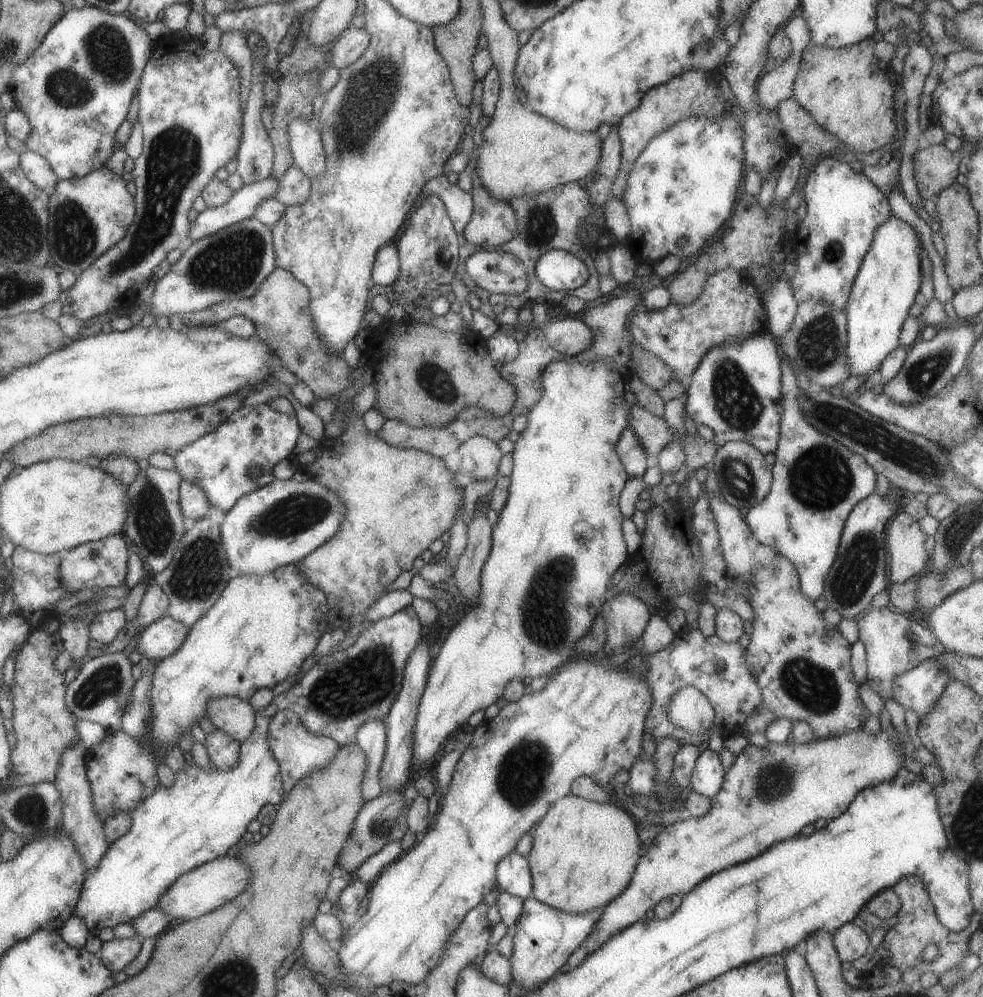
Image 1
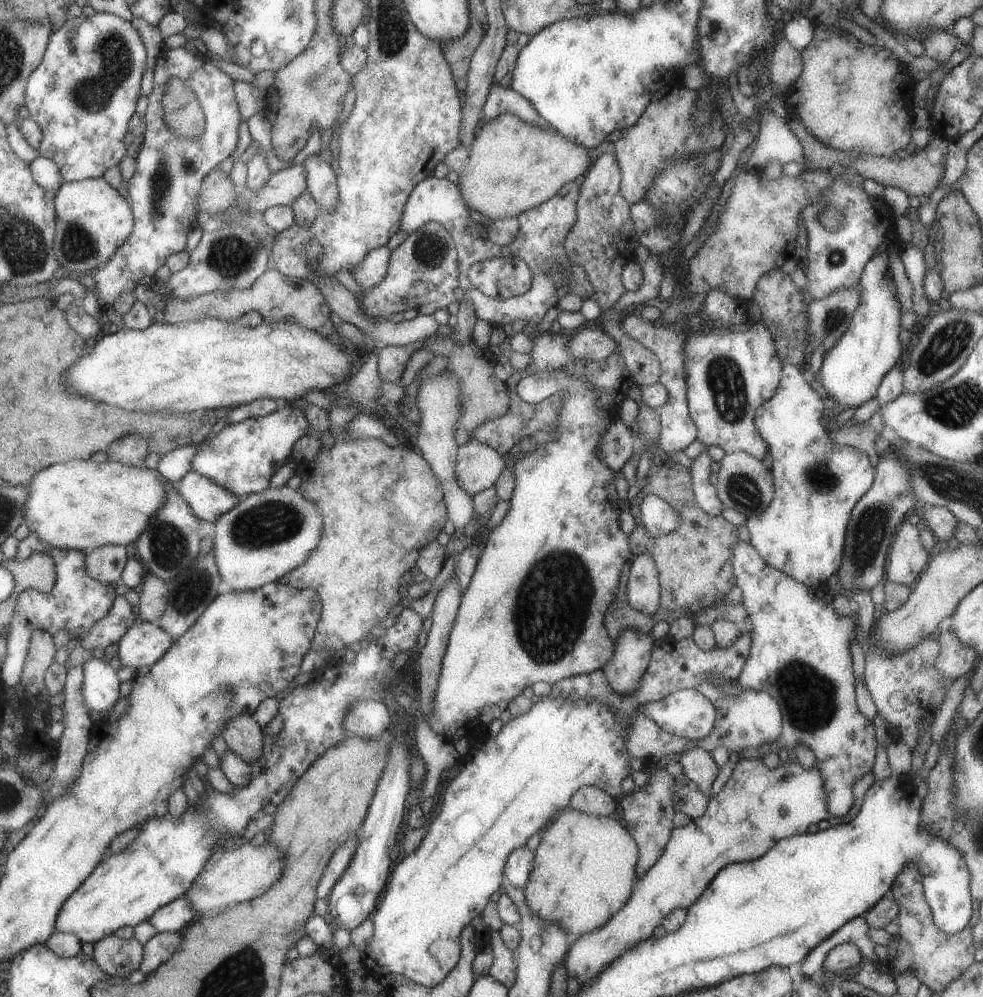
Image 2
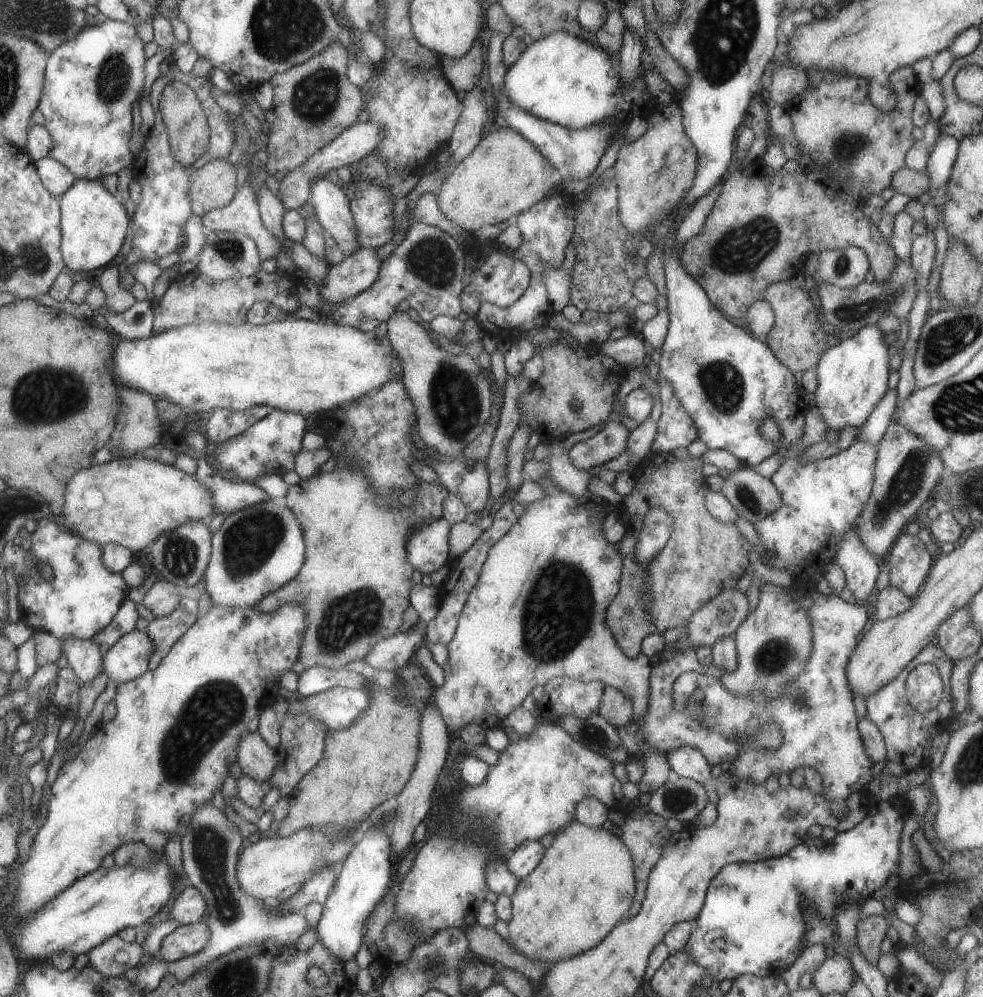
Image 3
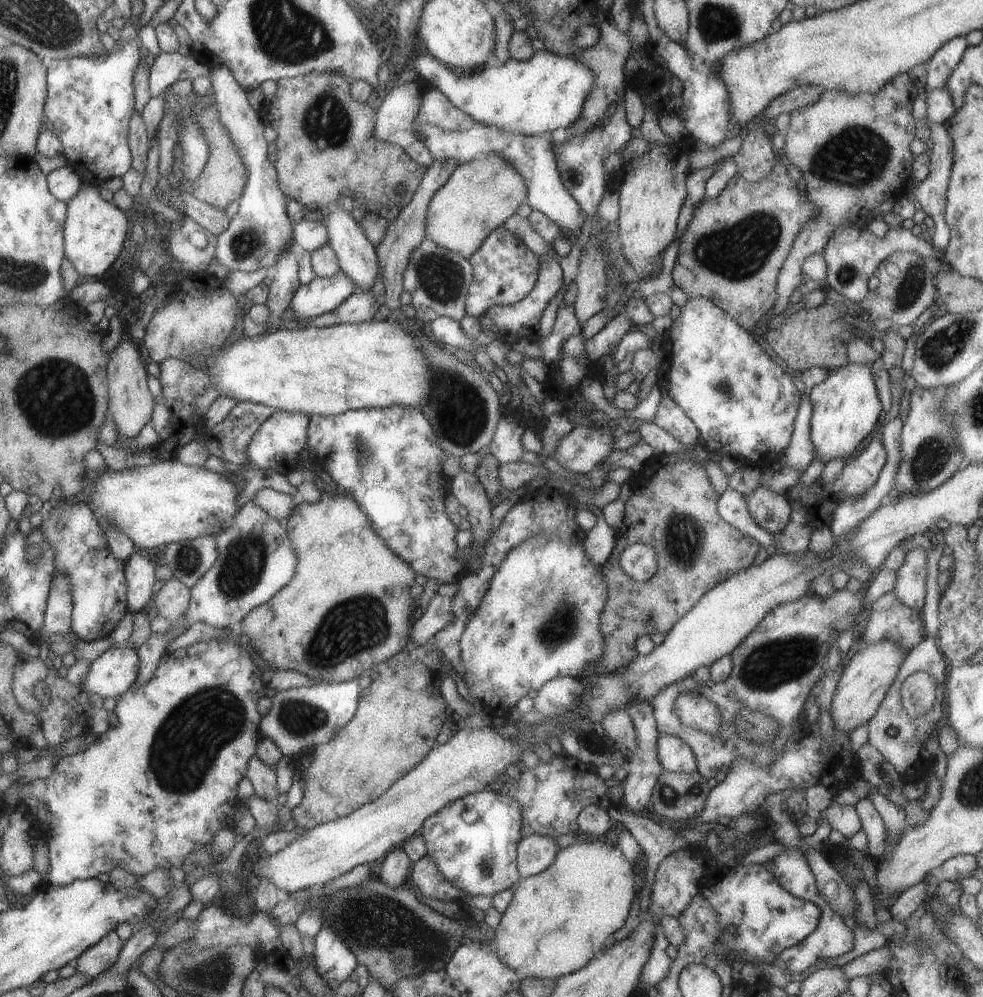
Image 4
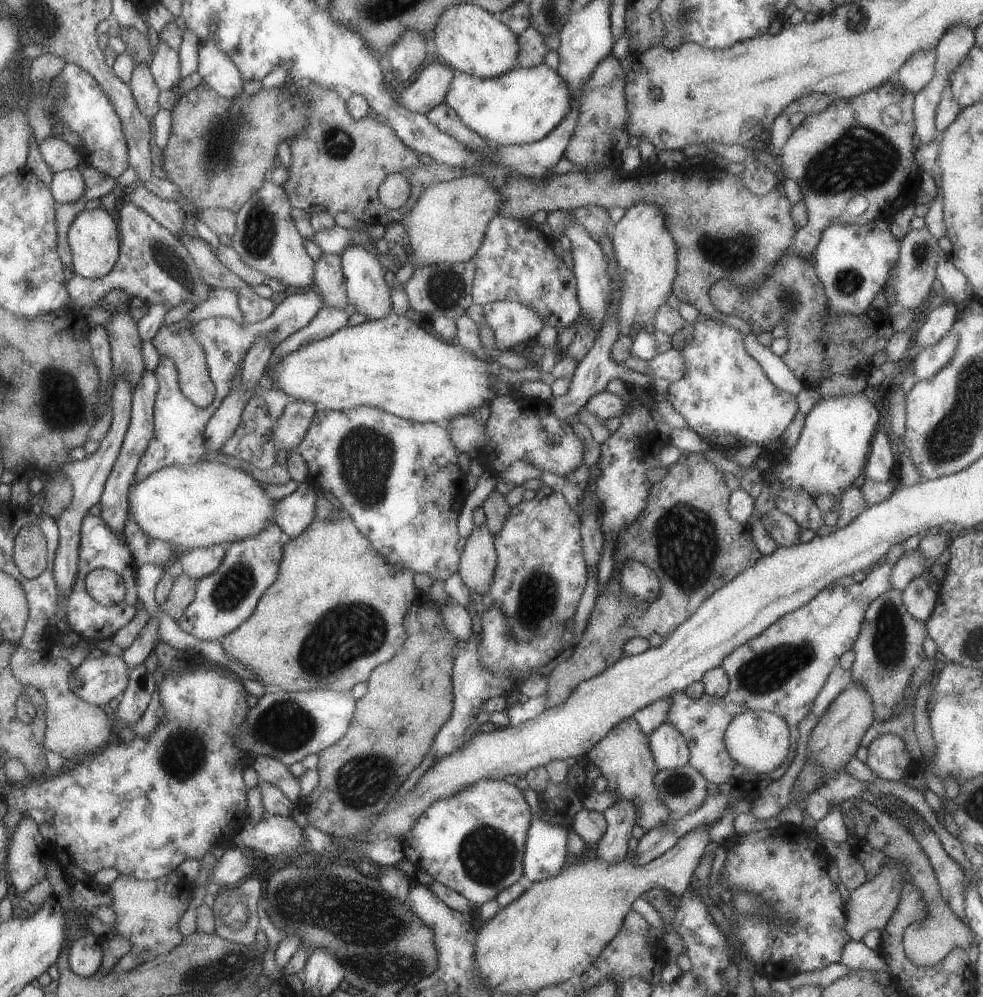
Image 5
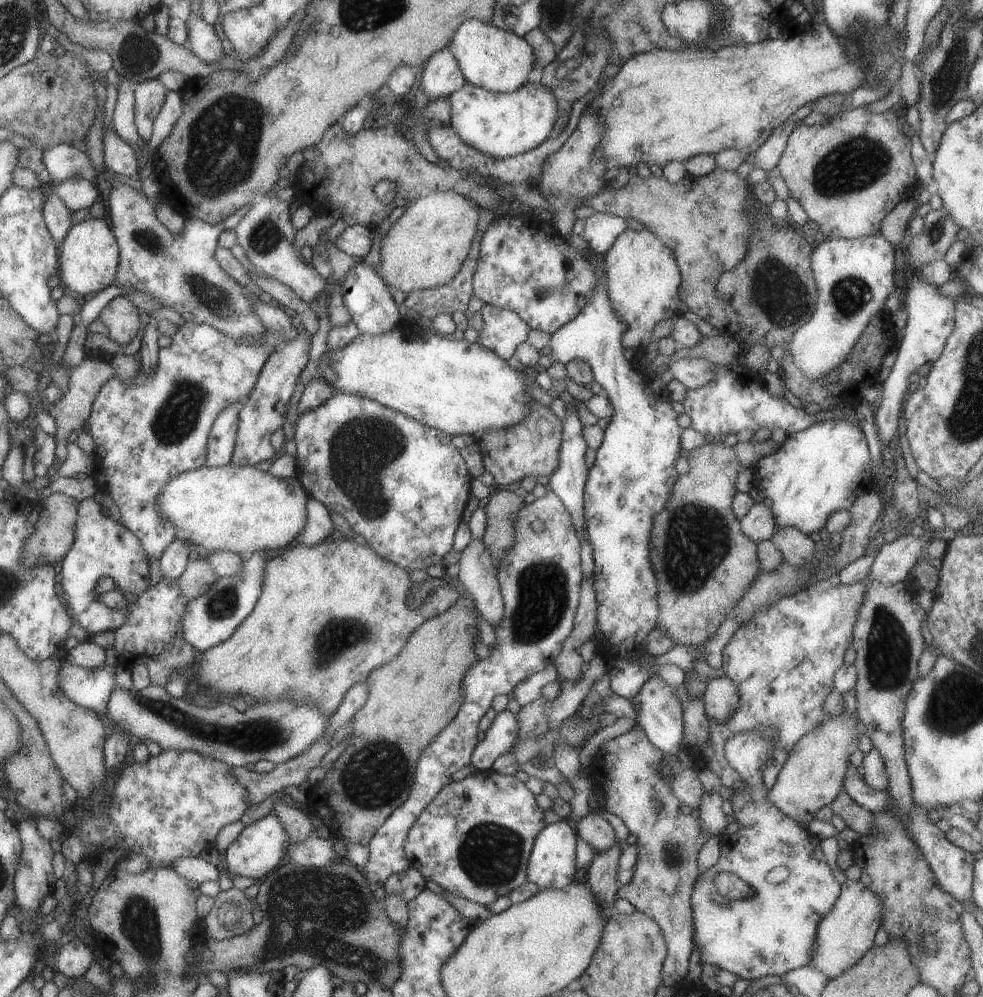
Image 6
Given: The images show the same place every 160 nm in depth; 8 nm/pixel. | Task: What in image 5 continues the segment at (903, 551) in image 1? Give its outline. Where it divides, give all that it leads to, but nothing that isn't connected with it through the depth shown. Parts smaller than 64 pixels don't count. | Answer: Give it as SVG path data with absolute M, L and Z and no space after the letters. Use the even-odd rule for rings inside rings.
M924 575L911 580L901 594L904 607L915 620L925 622L931 616L937 593L928 585Z

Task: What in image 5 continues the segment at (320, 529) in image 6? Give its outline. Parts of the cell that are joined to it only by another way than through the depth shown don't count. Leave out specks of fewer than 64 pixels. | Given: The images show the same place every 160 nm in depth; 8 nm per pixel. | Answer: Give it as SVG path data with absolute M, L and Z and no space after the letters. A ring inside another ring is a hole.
M299 483L291 494L275 501L272 521L289 538L299 536L314 519L317 497L313 488Z

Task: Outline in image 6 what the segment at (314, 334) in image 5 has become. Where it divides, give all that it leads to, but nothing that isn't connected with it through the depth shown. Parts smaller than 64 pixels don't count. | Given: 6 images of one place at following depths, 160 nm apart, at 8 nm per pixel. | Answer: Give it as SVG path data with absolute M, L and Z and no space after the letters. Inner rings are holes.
M298 334L294 341L283 342L267 357L261 367L255 386L236 416L236 435L230 463L240 467L253 467L263 460L273 460L274 450L270 445L271 433L281 429L285 420L286 405L299 373L307 364L311 334Z

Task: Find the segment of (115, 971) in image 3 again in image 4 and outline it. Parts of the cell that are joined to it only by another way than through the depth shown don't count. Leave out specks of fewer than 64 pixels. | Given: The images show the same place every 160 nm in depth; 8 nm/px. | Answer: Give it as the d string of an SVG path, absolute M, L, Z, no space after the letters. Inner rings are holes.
M111 929L105 936L83 951L75 960L75 970L92 979L103 969L110 967L118 957L124 942Z

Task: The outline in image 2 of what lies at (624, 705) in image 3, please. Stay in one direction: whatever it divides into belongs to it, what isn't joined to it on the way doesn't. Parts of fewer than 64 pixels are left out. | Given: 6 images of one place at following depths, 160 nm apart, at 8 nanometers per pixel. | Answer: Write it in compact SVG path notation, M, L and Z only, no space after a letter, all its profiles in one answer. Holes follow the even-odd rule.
M627 629L613 641L613 656L601 667L601 671L615 694L623 696L637 692L641 675L646 672L651 647L654 645L650 635Z

